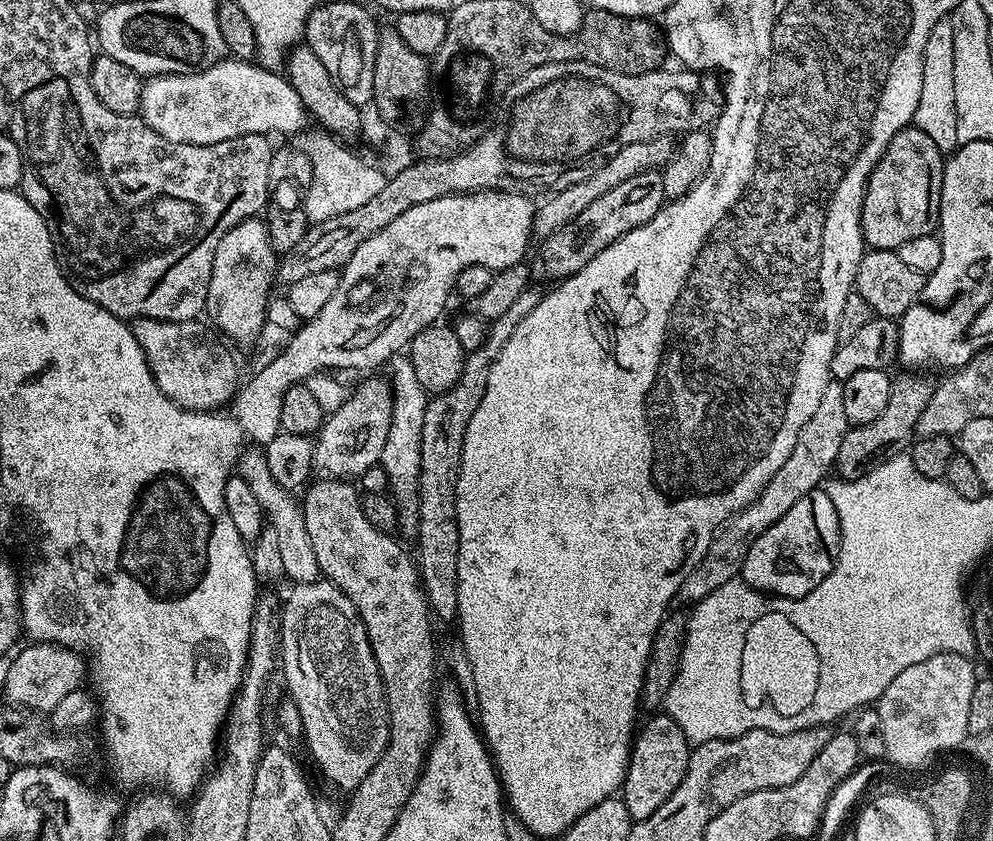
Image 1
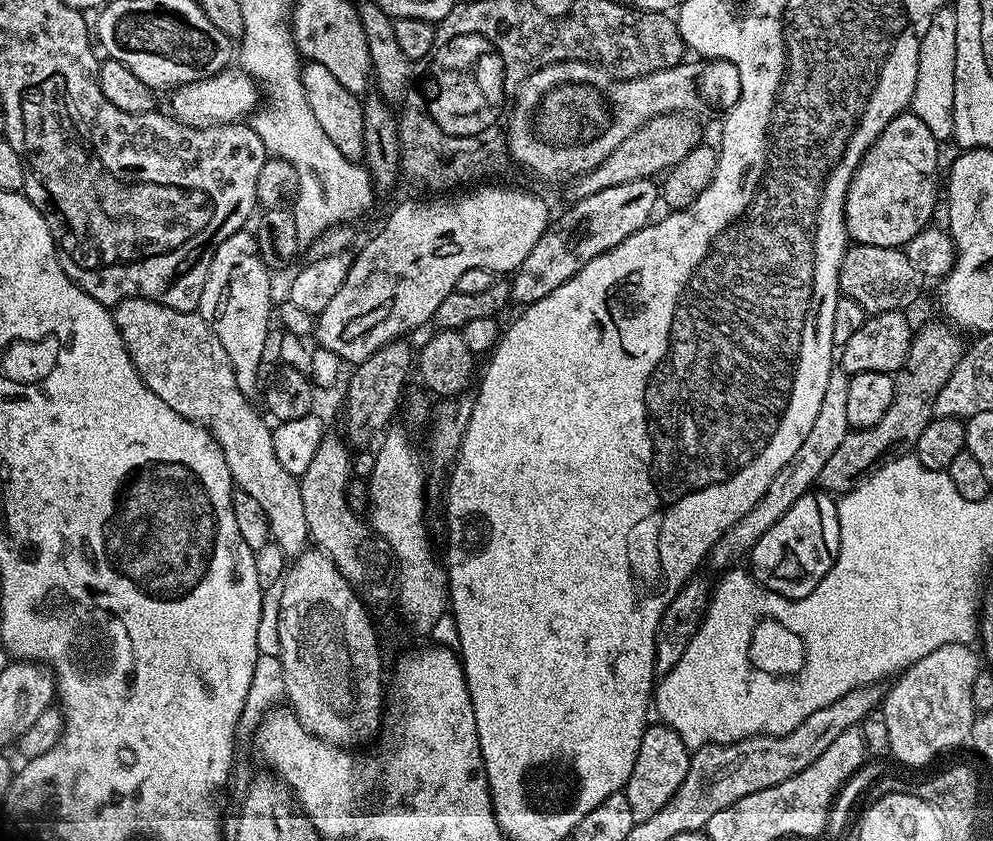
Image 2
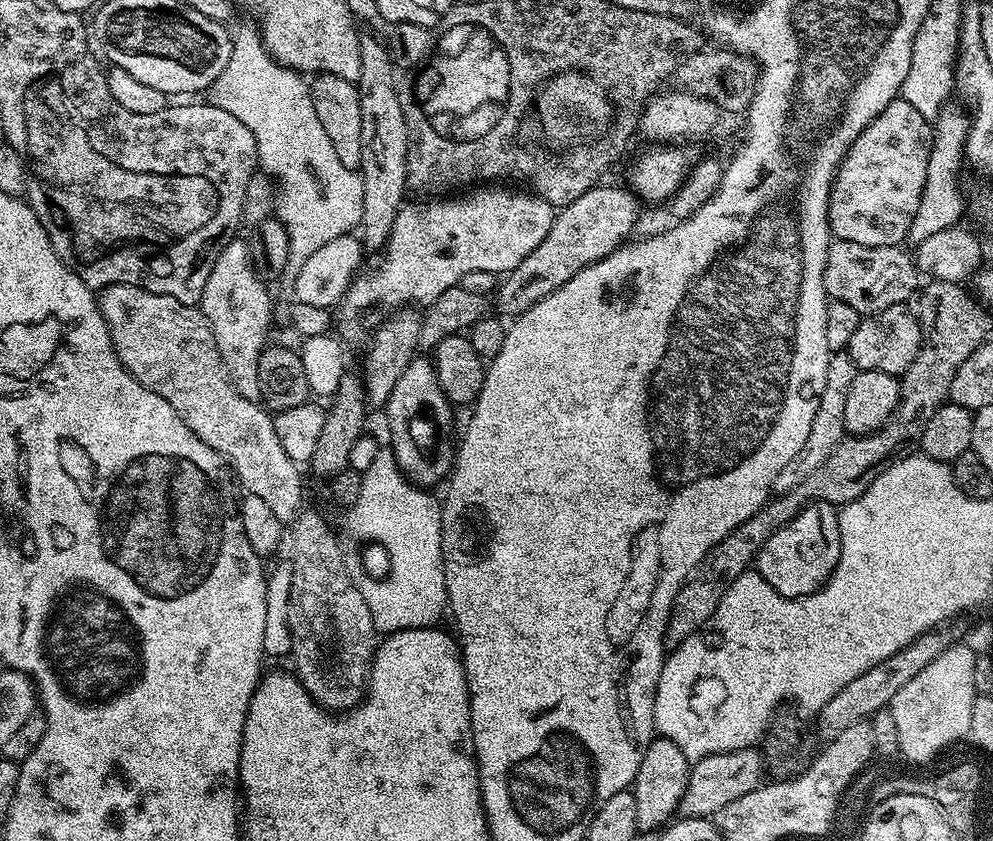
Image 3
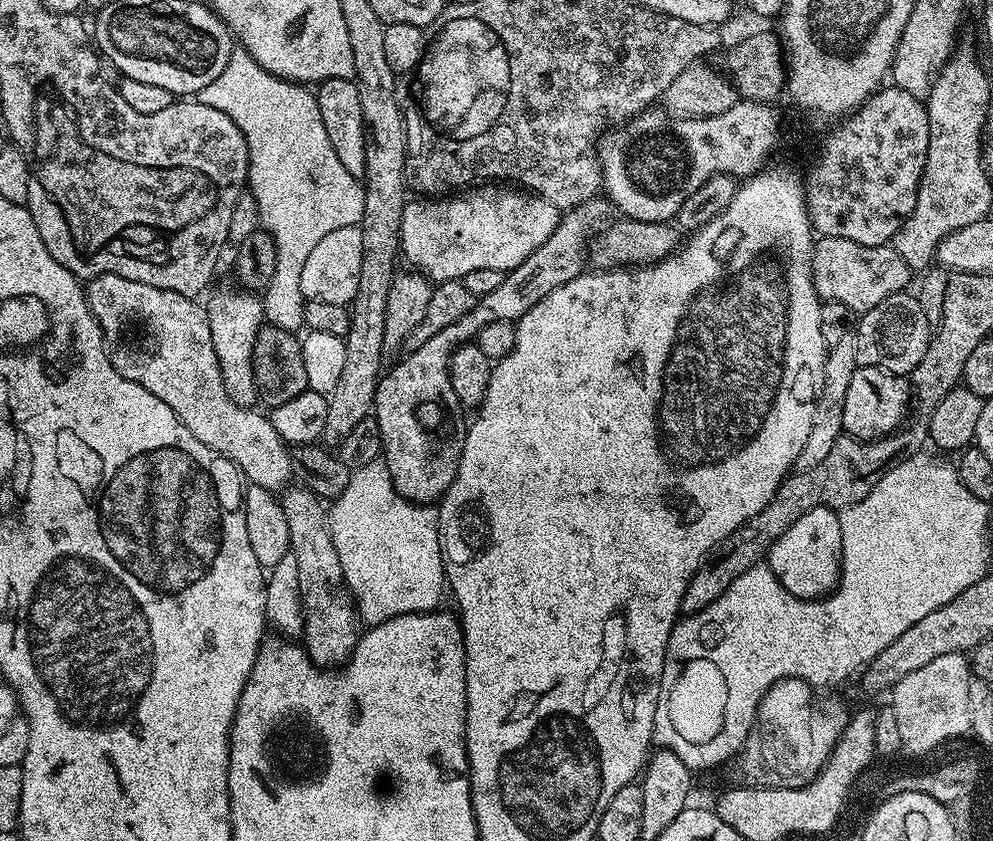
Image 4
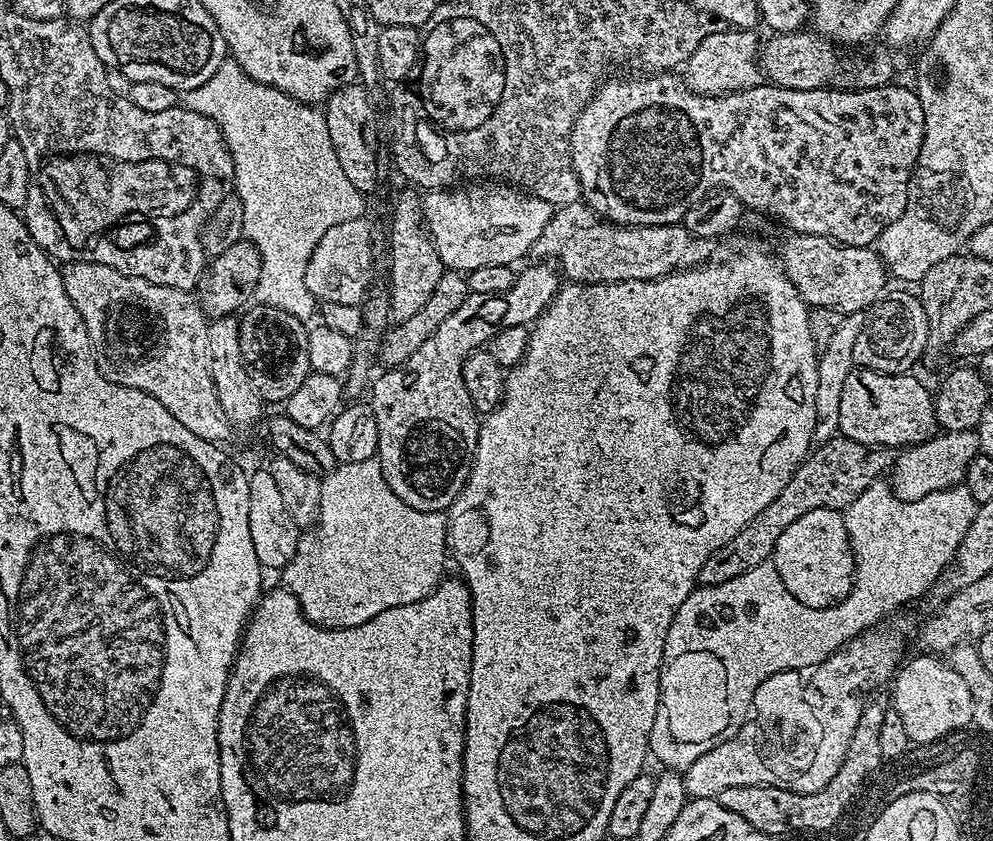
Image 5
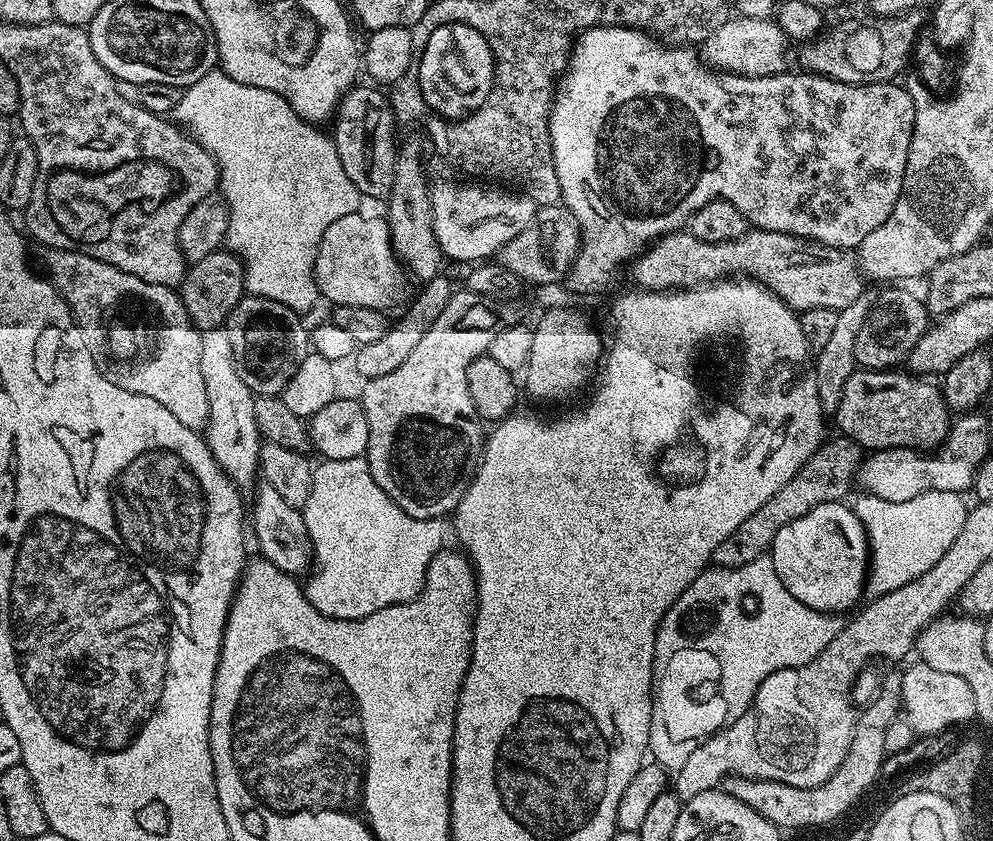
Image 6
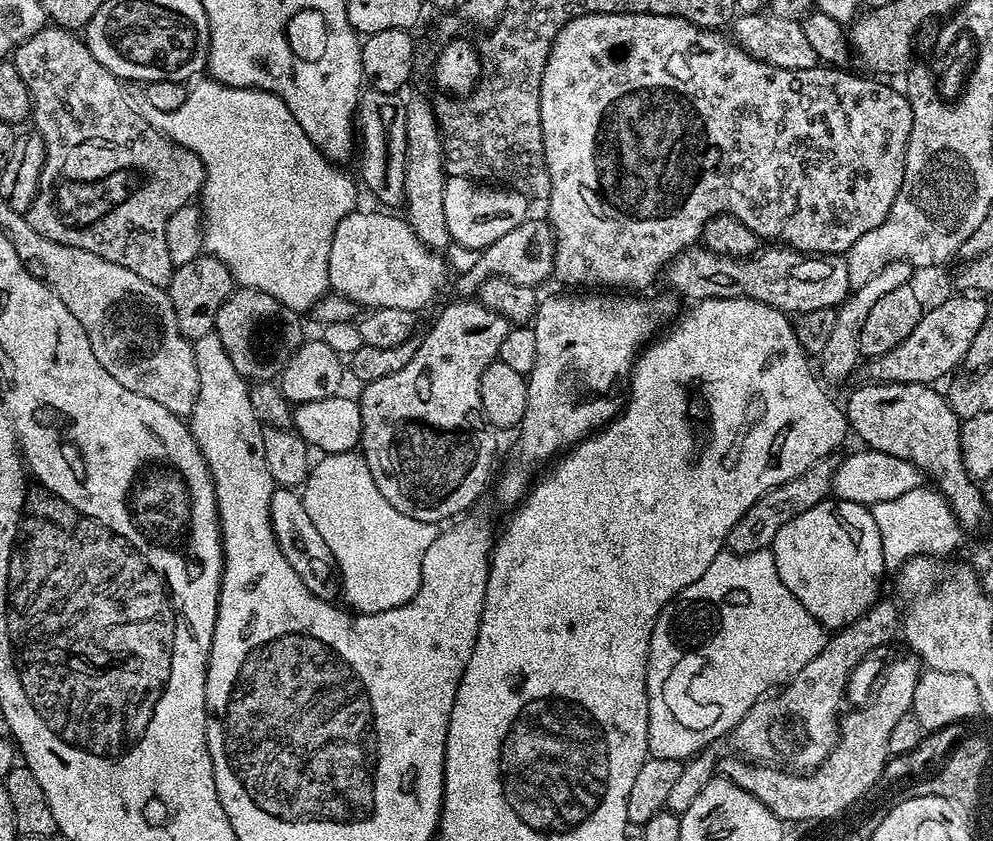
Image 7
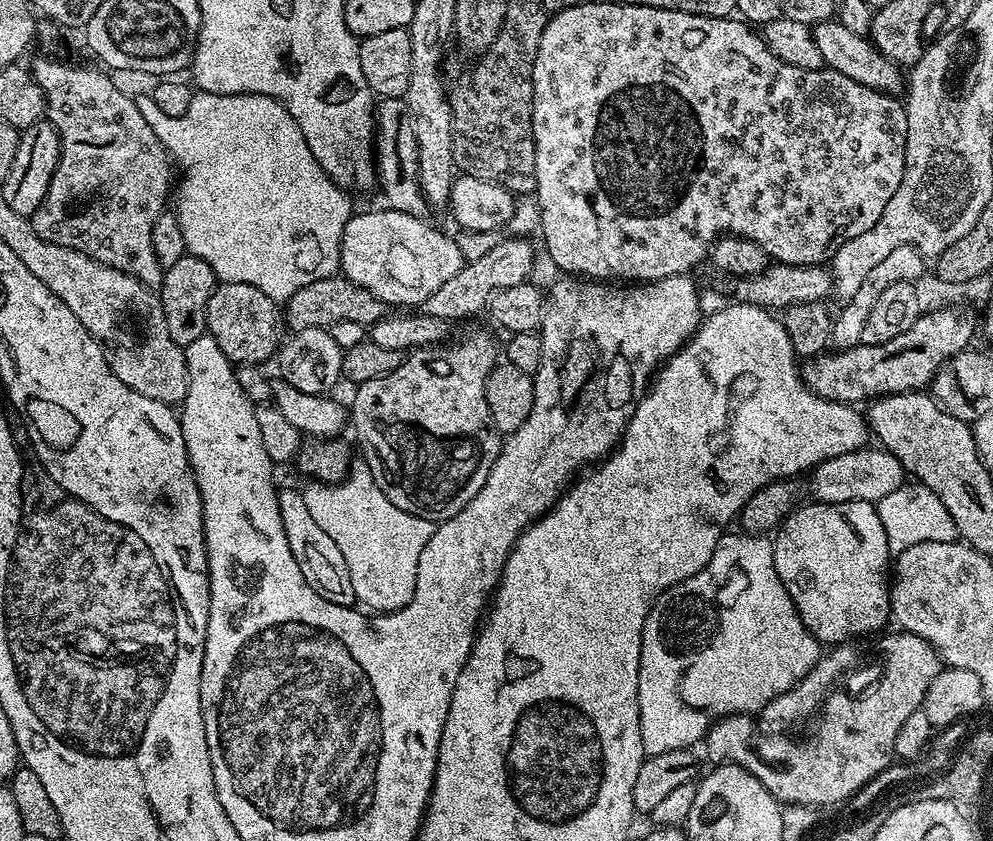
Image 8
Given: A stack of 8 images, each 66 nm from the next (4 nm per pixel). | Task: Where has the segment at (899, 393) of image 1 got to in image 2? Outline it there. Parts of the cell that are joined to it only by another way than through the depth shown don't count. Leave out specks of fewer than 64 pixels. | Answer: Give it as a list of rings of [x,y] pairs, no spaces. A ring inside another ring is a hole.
[[[928,324],[921,332],[919,329],[906,362],[894,374],[894,398],[886,414],[882,414],[874,426],[848,431],[846,438],[842,438],[842,446],[838,446],[830,462],[822,466],[819,487],[829,494],[849,492],[890,461],[909,455],[915,449],[918,438],[922,438],[922,430],[926,430],[928,423],[934,419],[934,402],[938,402],[942,386],[946,386],[950,374],[954,374],[954,366],[958,366],[965,351],[966,344],[948,328]]]

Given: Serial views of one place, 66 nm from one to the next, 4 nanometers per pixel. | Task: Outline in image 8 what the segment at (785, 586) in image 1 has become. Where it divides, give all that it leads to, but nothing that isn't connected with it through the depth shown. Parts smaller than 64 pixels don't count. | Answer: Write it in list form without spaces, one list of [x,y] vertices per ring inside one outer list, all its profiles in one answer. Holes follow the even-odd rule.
[[[808,502],[808,505],[797,507],[784,517],[784,523],[779,525],[774,532],[774,543],[772,546],[774,554],[774,570],[778,570],[778,578],[786,586],[806,630],[813,638],[820,641],[824,646],[835,646],[855,641],[855,636],[864,636],[867,632],[879,633],[884,623],[889,623],[892,598],[890,595],[890,553],[886,542],[886,530],[882,530],[882,518],[878,518],[876,504],[866,502],[842,502],[841,504],[822,504],[819,502]]]

